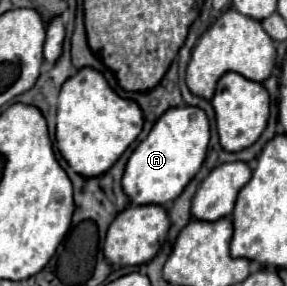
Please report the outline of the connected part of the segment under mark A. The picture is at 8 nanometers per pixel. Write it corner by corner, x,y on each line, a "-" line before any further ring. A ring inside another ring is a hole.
197,106
169,108
151,128
149,136
133,150
123,174
123,190
133,204
173,202
199,172
209,144
209,118

